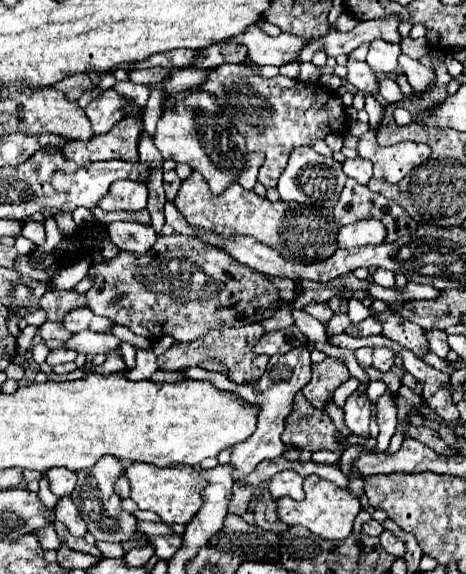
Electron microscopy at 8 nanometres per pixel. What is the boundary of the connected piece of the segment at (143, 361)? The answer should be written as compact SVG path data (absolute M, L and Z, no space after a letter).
M136 350L136 367L129 370L126 376L133 381L150 379L152 373L159 370L155 354L150 350Z

